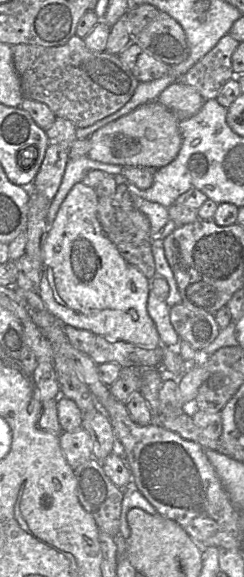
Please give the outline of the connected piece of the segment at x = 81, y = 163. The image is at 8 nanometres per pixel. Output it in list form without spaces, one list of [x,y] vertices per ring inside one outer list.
[[[87,155],[81,156],[77,159],[69,159],[64,171],[62,182],[48,208],[46,220],[49,226],[52,225],[60,205],[62,204],[70,189],[76,183],[80,182],[83,178],[83,175],[91,169],[98,169],[106,172],[107,174],[117,175],[122,173],[123,166],[102,163],[89,158]]]

